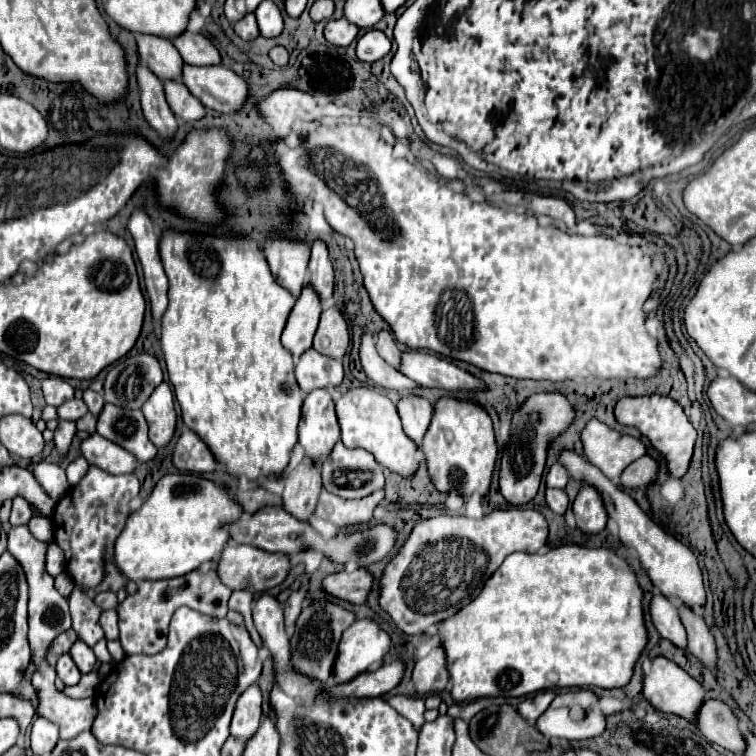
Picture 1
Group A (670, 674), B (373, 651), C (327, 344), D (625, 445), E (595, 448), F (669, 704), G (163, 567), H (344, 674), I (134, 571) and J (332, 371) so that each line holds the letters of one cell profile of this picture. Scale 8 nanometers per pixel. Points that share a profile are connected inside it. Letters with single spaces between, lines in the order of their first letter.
A F
B H
C
D E
G I
J

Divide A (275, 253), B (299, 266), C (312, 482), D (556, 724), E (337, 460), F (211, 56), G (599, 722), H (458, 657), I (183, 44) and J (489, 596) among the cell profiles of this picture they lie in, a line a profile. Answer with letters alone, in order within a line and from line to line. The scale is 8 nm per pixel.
A B
C
D G
E
F I
H J

